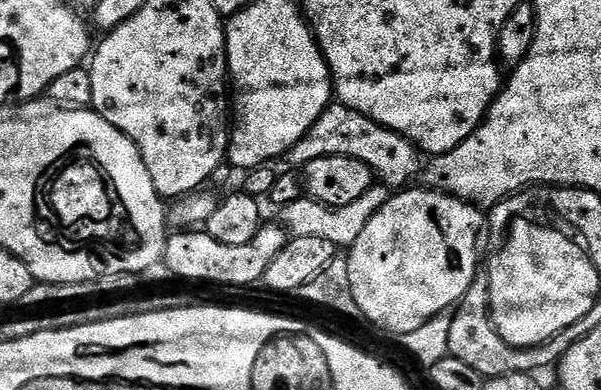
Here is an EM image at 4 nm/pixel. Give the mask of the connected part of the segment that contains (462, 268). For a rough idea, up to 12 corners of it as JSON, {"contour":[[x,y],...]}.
{"contour":[[388,197],[347,254],[360,315],[396,336],[458,307],[484,211]]}

